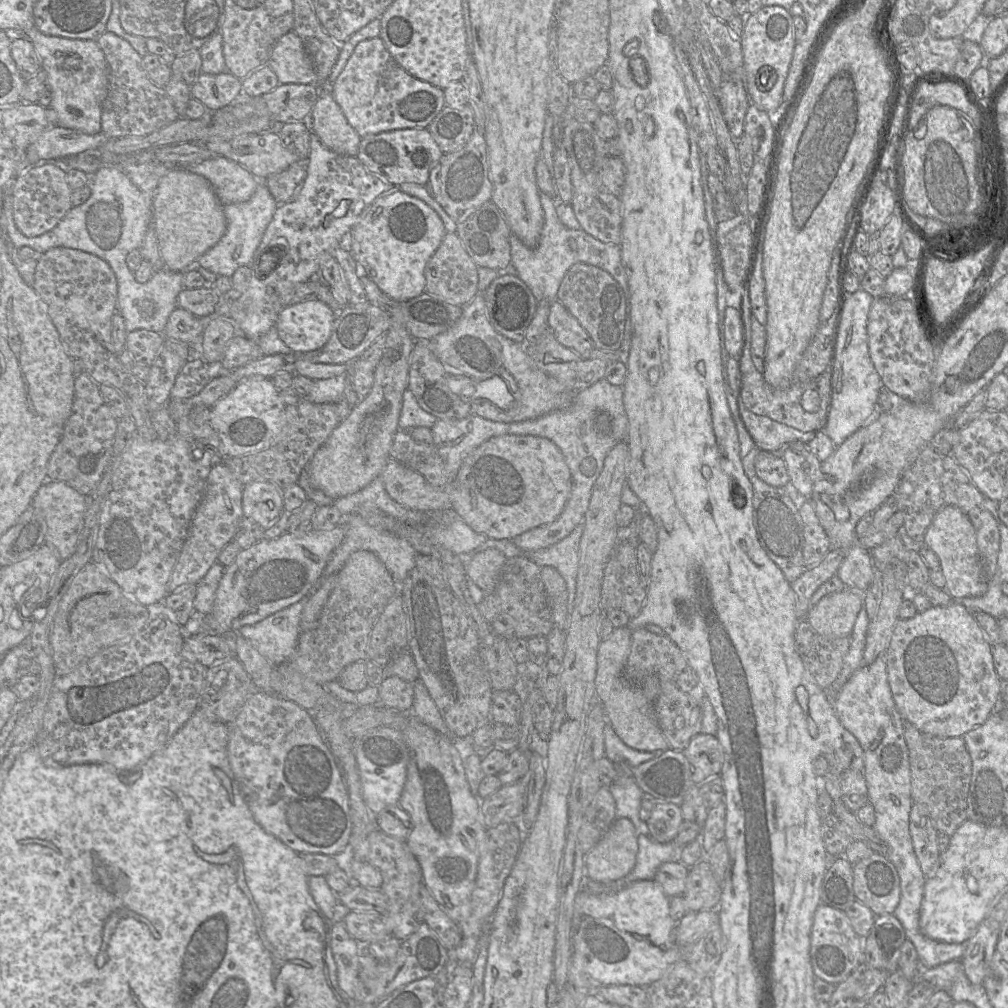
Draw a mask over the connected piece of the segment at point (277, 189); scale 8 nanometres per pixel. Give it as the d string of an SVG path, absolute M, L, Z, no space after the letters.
M299 161L285 170L272 174L262 180L278 204L286 203L296 197L306 177L305 162Z

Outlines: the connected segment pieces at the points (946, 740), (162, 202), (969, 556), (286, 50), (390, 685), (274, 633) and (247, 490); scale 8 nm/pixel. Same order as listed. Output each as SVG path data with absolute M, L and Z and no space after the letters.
M905 721L904 737L908 747L913 803L924 805L938 832L951 836L967 820L972 761L965 742L962 737L922 733Z
M172 167L159 181L152 198L153 223L165 268L185 272L223 237L227 230L224 205L205 177Z
M947 505L940 509L924 534L922 546L930 548L938 556L946 580L946 591L953 600L980 597L987 592L989 577L979 554L975 529L960 508Z
M292 30L275 43L268 65L280 84L309 84L318 87L312 58L300 37Z
M386 676L378 685L379 704L395 710L411 711L414 699L414 684L397 676Z
M306 594L298 602L265 619L241 627L238 634L273 665L288 662L297 647L301 612L311 596Z
M271 482L248 483L243 487L242 510L244 517L267 529L284 511L282 490Z

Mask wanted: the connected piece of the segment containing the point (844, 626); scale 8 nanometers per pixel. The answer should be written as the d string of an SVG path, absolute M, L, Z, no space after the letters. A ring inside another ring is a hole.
M846 587L843 591L824 596L811 606L805 619L815 633L823 637L848 637L863 605L864 594Z

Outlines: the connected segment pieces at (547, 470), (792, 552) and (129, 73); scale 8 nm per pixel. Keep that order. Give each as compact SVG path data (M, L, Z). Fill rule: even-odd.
M502 435L493 437L463 460L452 482L434 487L417 471L389 459L381 474L389 496L400 505L424 513L454 510L475 532L496 540L513 540L533 528L555 521L572 488L565 458L548 438Z
M754 447L742 458L744 472L753 486L753 522L760 545L791 583L806 570L803 558L805 538L800 499L808 498L799 498L790 485L773 487L763 482L755 470L755 458L760 452L758 447Z
M105 31L96 40L108 64L108 93L102 105L101 132L108 138L145 136L180 118L164 88L154 85L148 78L141 57L129 42L112 32Z

